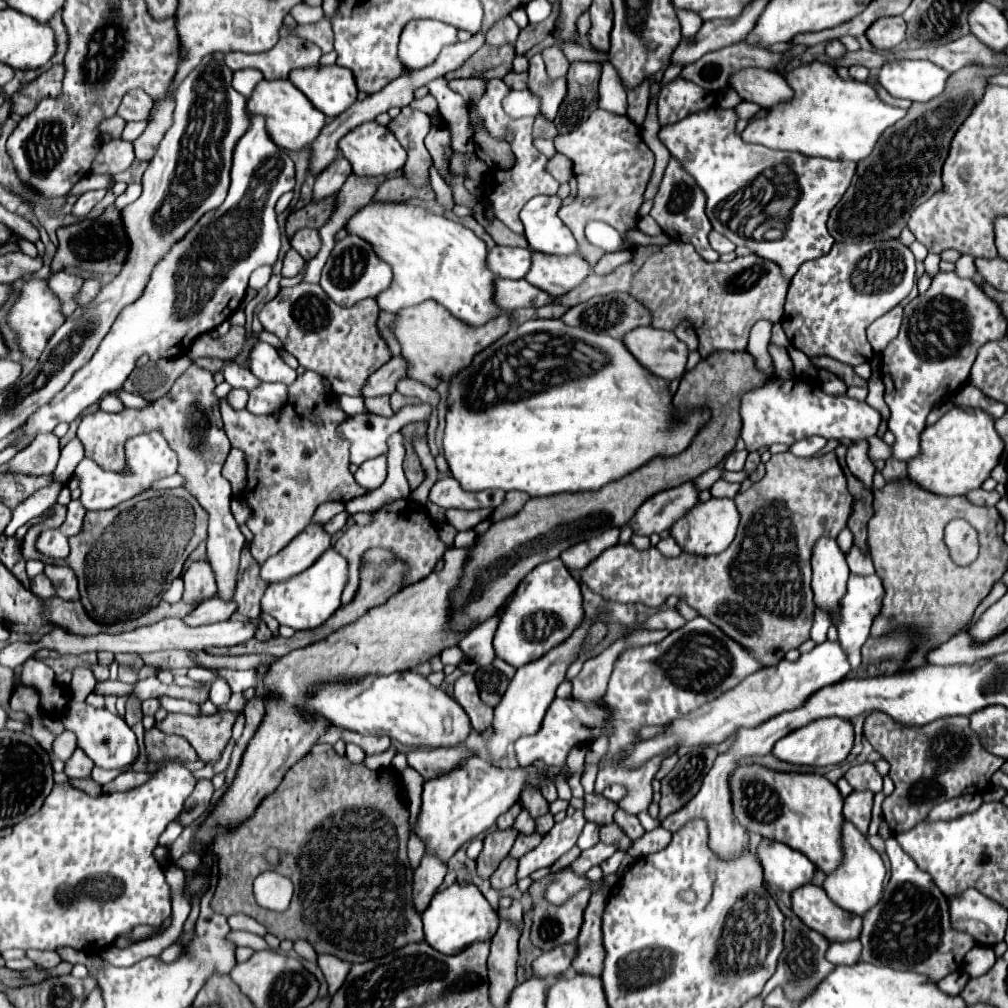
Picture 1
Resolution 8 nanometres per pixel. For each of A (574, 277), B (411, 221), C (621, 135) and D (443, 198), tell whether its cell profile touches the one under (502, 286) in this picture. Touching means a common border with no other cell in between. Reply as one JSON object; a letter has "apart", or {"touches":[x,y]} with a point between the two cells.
{"A":{"touches":[538,287]},"B":{"touches":[496,302]},"C":"apart","D":"apart"}

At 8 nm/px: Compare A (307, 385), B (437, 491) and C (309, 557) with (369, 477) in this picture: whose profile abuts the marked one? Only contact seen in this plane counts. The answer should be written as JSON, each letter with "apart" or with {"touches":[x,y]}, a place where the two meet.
{"A":{"touches":[358,484]},"B":"apart","C":"apart"}

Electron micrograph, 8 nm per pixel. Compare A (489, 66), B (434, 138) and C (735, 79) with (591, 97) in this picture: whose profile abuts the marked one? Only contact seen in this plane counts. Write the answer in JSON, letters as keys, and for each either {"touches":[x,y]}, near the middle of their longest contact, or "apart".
{"A":"apart","B":"apart","C":"apart"}

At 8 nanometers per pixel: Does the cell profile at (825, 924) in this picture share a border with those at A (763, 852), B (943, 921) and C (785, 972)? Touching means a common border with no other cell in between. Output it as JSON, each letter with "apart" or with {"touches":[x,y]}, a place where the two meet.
{"A":{"touches":[800,886]},"B":{"touches":[862,927]},"C":{"touches":[812,928]}}

